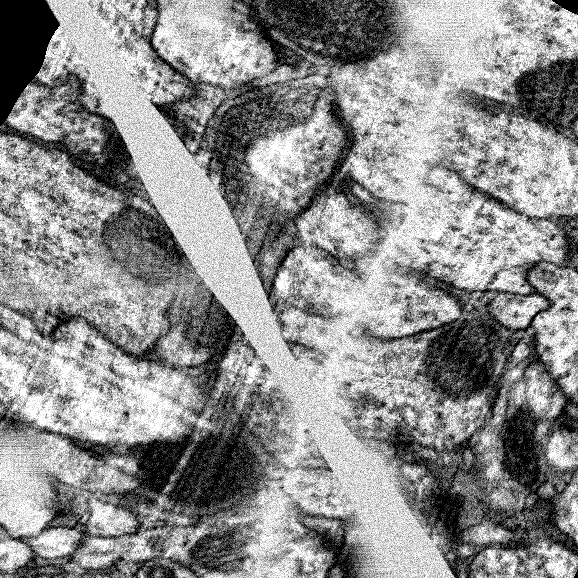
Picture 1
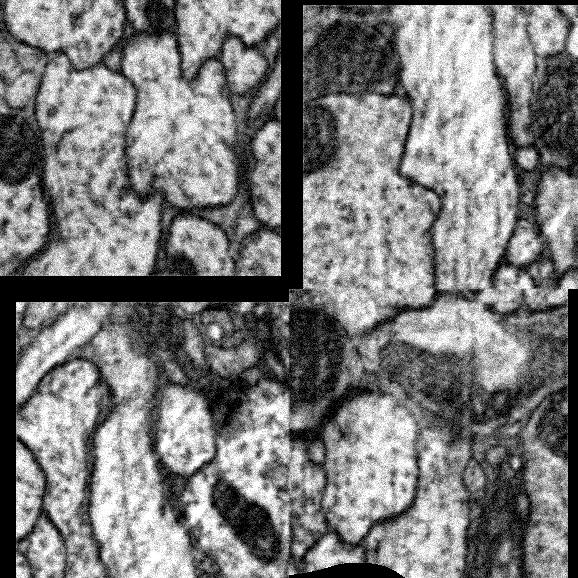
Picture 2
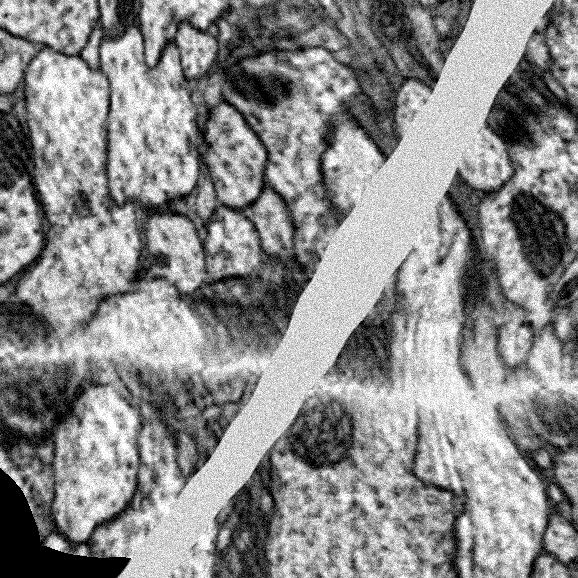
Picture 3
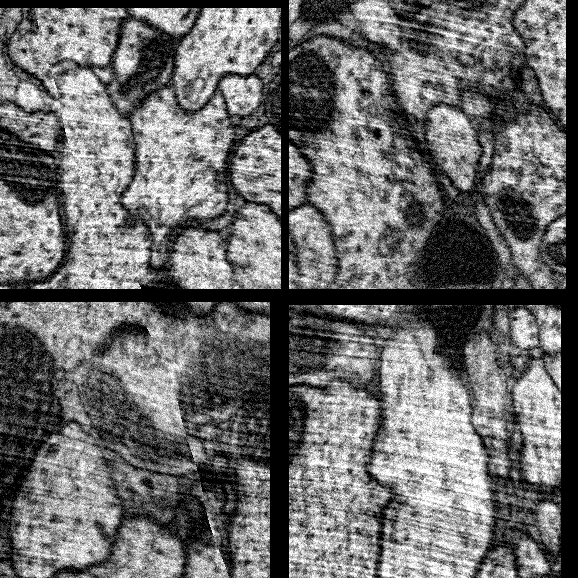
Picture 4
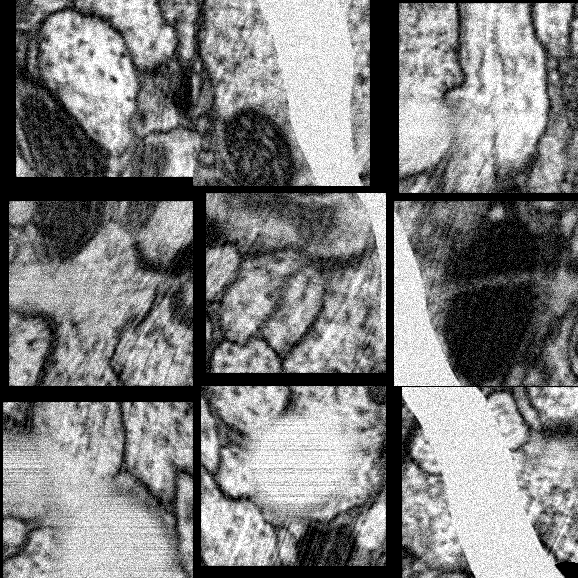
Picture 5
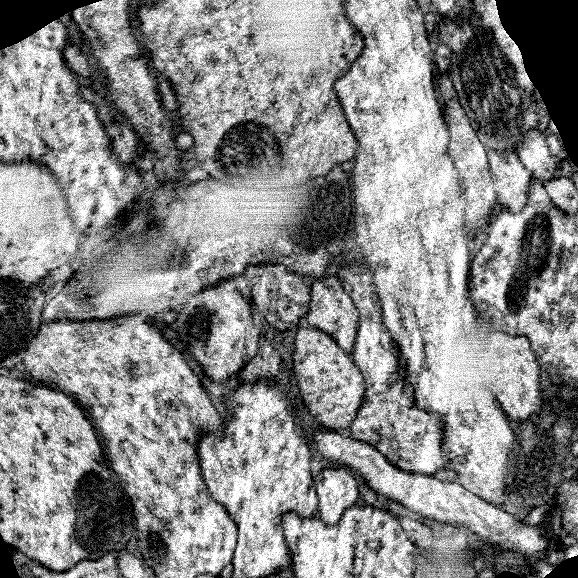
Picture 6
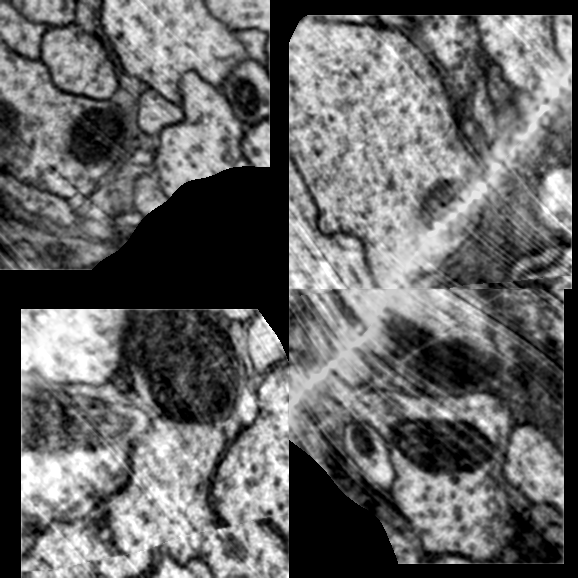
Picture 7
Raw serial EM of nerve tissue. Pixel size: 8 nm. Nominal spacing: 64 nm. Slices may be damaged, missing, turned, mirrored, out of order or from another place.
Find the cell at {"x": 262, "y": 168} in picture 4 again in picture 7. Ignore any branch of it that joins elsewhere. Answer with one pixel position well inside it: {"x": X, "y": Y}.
{"x": 79, "y": 65}

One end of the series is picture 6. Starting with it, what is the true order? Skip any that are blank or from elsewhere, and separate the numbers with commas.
6, 2, 3, 7, 1, 4, 5

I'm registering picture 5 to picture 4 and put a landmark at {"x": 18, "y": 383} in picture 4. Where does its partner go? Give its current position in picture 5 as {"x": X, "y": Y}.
{"x": 78, "y": 212}

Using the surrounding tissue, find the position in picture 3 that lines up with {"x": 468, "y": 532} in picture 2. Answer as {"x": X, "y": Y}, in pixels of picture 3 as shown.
{"x": 215, "y": 531}

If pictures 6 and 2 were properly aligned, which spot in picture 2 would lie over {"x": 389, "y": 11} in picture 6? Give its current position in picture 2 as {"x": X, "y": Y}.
{"x": 482, "y": 217}

